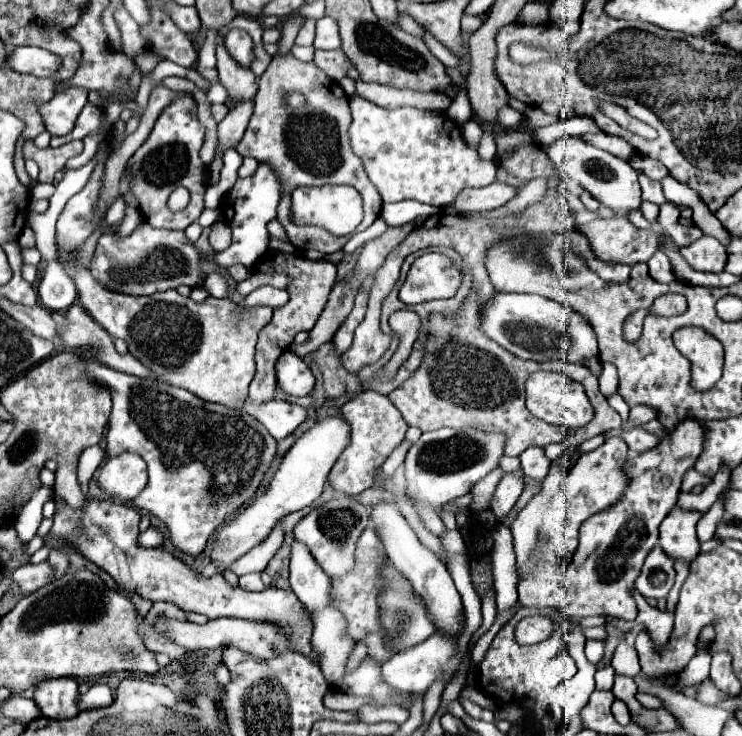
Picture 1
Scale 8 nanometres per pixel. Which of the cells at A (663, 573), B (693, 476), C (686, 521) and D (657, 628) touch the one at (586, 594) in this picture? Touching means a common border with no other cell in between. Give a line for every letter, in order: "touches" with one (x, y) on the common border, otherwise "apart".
A: touches (642, 566)
B: touches (682, 478)
C: touches (661, 522)
D: touches (636, 608)

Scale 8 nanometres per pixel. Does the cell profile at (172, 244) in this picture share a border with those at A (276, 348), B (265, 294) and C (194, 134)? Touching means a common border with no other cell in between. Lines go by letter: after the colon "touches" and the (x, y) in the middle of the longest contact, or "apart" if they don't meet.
A: apart
B: apart
C: touches (172, 229)

